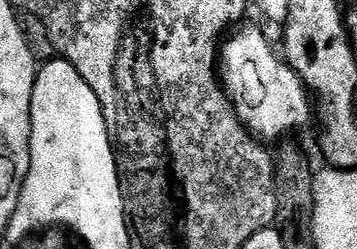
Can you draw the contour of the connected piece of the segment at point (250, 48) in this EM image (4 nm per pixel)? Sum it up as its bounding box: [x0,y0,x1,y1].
[219,29,311,143]

